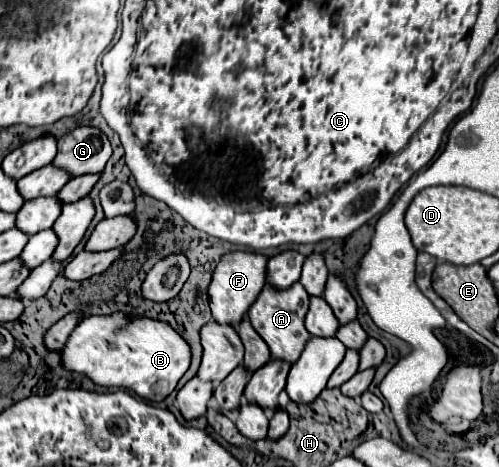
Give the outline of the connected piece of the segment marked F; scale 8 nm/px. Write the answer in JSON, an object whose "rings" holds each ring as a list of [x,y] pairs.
{"rings":[[[235,251],[235,253],[227,253],[221,257],[215,273],[213,273],[213,281],[209,285],[209,301],[211,301],[211,313],[213,319],[219,325],[231,325],[237,327],[243,317],[247,315],[249,307],[253,305],[253,301],[257,299],[257,295],[263,289],[263,281],[265,281],[265,265],[267,265],[267,257],[259,255],[259,253],[245,253],[245,251]]]}

